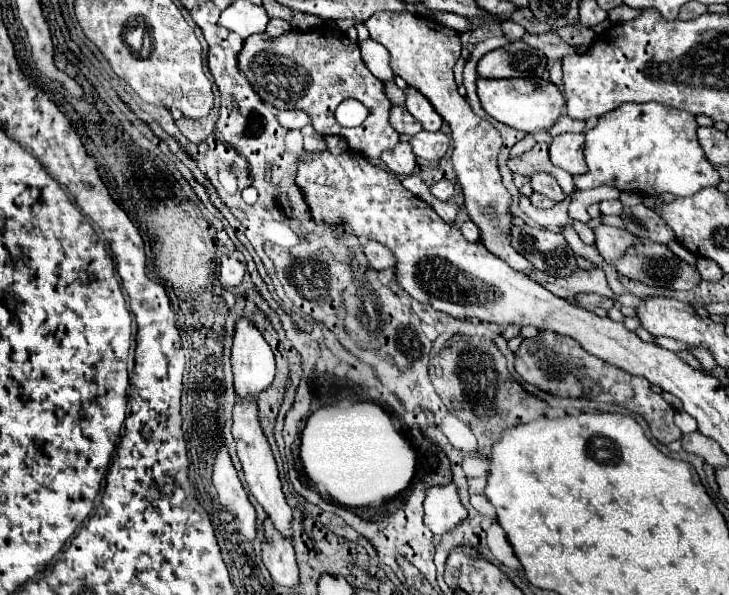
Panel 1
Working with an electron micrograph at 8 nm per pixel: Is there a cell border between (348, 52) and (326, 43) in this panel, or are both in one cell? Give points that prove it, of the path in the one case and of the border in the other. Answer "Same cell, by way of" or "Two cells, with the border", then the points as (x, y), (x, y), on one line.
Same cell, by way of (337, 46)

